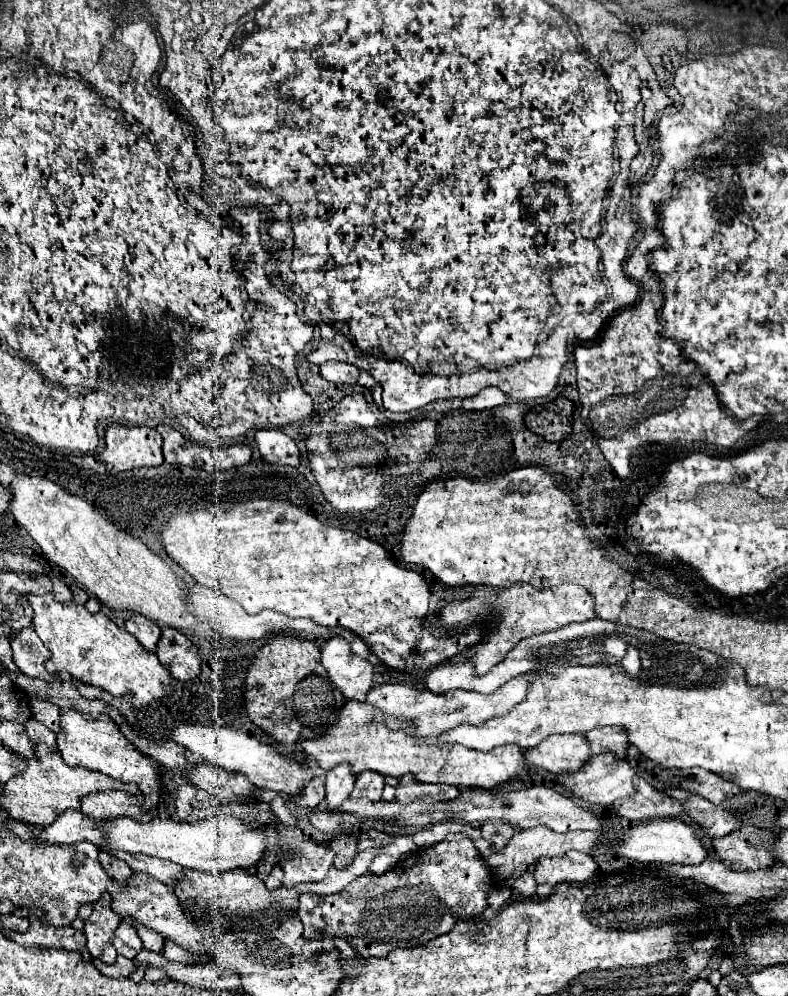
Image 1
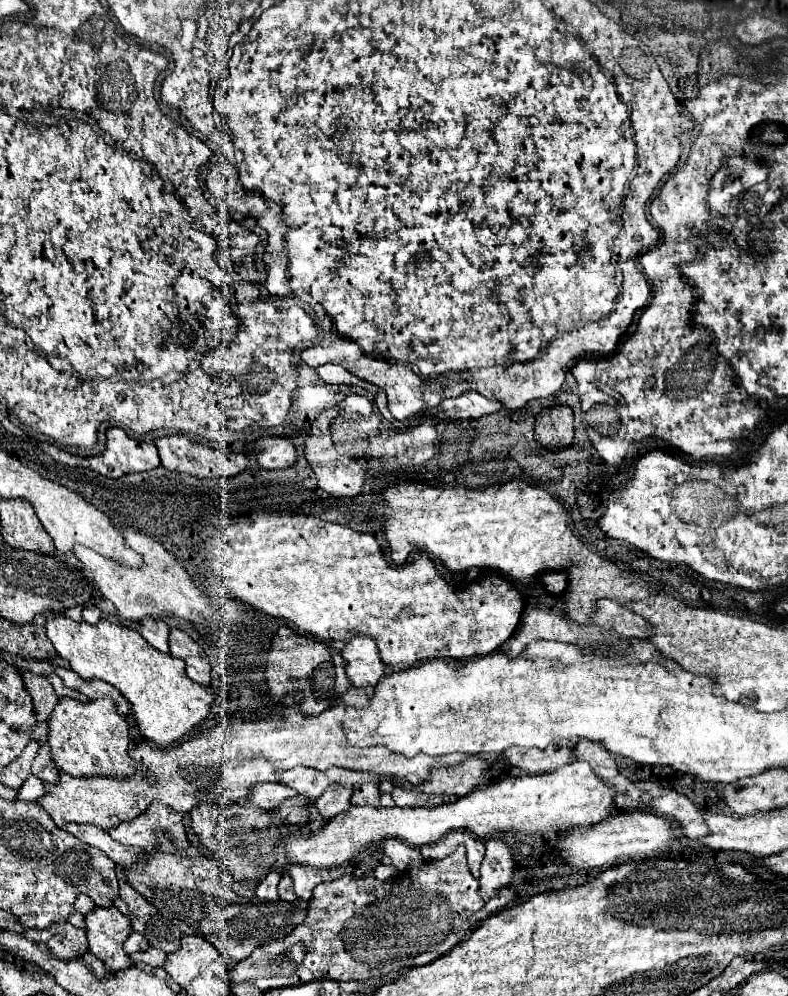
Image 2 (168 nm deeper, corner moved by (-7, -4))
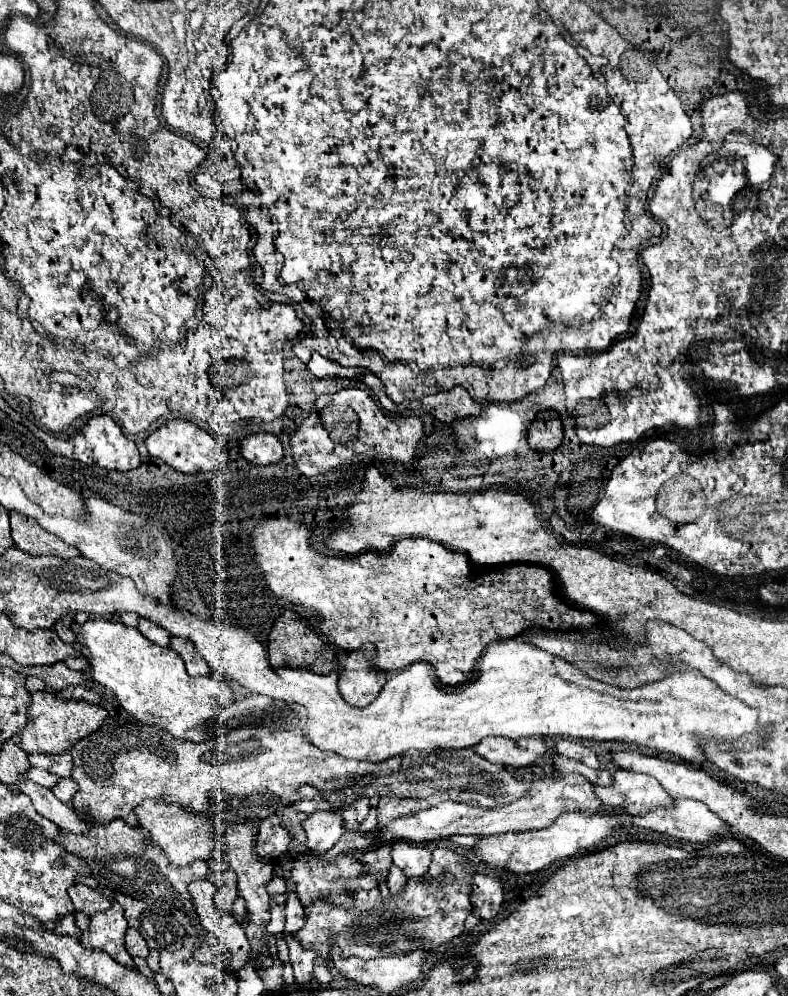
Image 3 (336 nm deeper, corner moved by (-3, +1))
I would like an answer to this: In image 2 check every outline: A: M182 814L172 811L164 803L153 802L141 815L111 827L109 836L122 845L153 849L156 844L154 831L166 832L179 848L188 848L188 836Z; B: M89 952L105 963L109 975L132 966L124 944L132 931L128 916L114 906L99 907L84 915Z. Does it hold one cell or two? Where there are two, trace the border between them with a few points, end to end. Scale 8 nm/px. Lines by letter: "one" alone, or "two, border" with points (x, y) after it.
A: one
B: one

